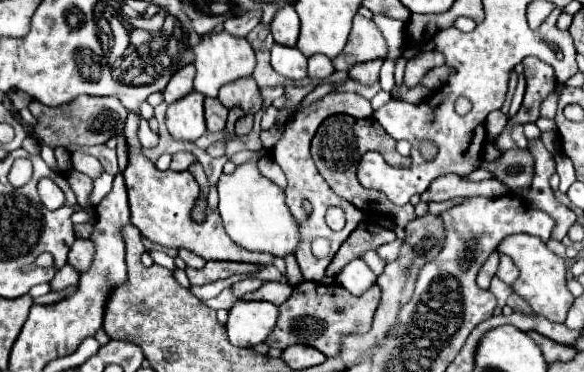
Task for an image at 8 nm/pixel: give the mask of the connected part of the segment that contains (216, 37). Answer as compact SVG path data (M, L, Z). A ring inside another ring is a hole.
M210 31L202 35L200 43L194 47L194 67L196 67L196 77L194 77L194 89L200 91L206 97L216 97L218 89L226 83L232 83L234 79L242 79L252 75L256 67L256 57L254 49L244 37L230 35L228 31Z

